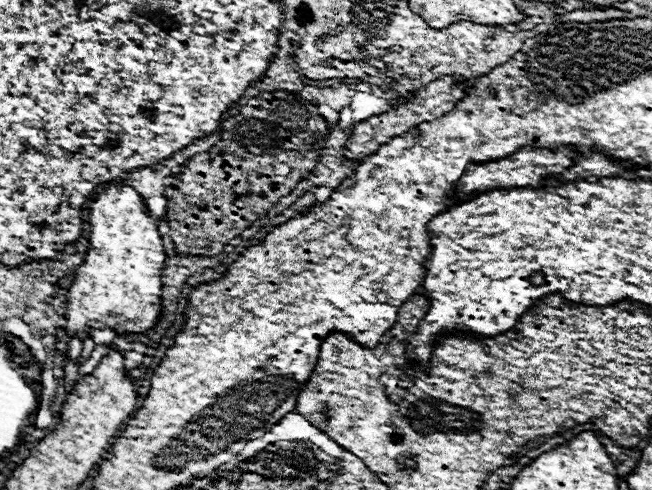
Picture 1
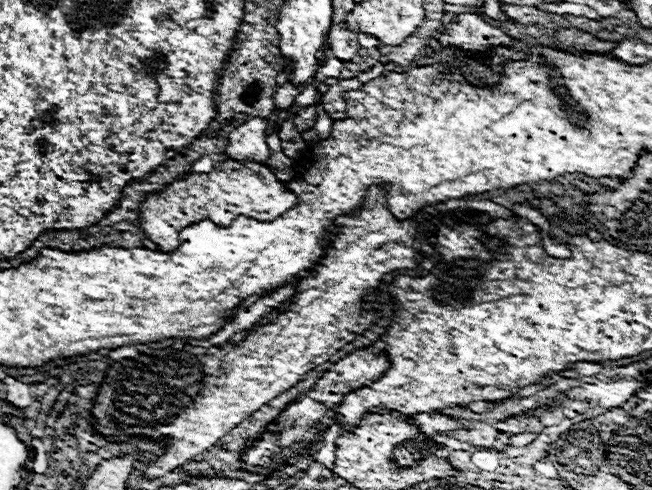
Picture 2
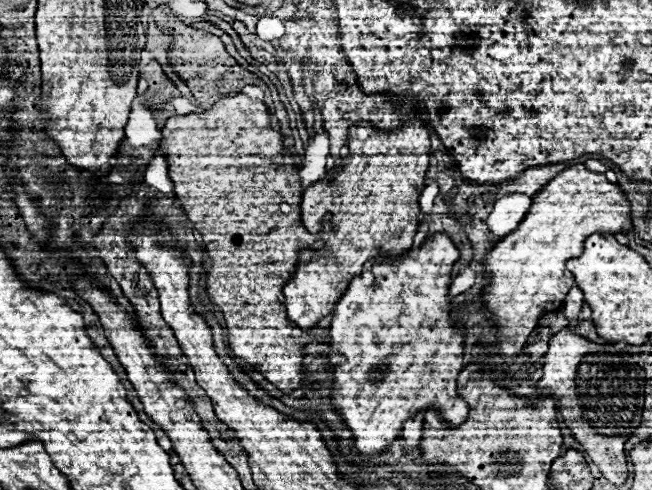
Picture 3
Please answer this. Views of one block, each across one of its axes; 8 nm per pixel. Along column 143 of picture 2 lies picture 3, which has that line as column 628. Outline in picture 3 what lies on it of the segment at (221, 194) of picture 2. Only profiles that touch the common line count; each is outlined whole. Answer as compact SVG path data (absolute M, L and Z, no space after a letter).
M584 164L572 166L568 170L558 172L540 192L532 196L532 204L518 224L516 230L506 234L500 242L496 242L494 248L486 252L482 258L484 266L484 280L488 282L482 290L480 304L488 314L492 314L492 324L498 330L498 342L494 344L498 348L498 356L502 358L516 358L520 350L526 346L528 336L538 326L538 320L548 314L560 310L568 290L574 284L574 276L566 270L566 260L580 256L584 248L584 240L594 232L624 232L632 228L630 224L630 204L618 184L610 184L604 174L590 172L584 168Z

